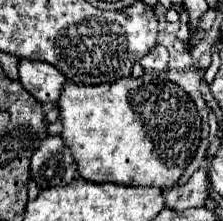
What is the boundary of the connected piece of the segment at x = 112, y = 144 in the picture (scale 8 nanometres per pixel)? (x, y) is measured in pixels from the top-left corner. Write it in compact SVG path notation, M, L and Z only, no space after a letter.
M153 75L117 79L103 85L77 85L67 81L61 89L57 109L63 123L61 139L71 149L79 175L93 183L111 181L121 185L153 185L161 189L173 187L195 155L201 139L201 117L195 103L179 85Z

